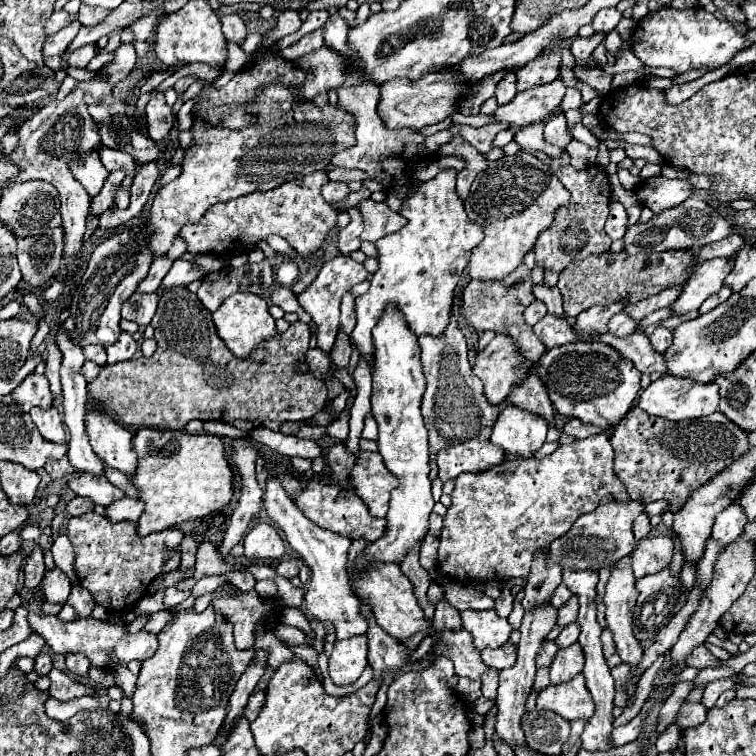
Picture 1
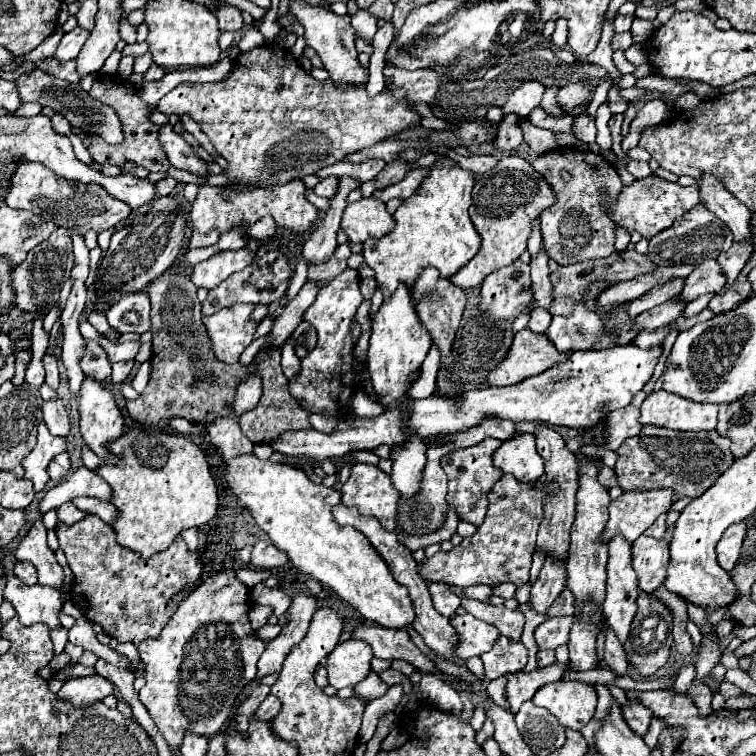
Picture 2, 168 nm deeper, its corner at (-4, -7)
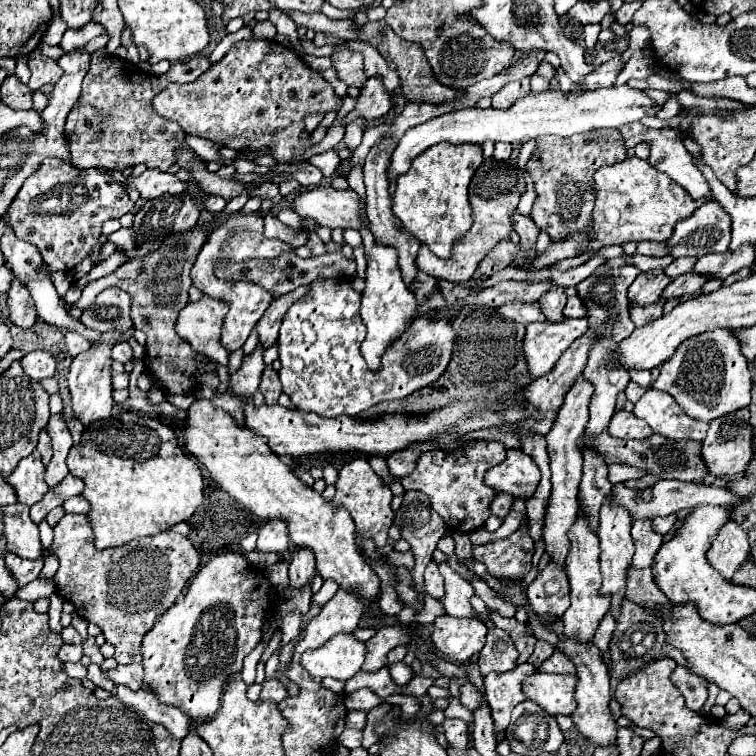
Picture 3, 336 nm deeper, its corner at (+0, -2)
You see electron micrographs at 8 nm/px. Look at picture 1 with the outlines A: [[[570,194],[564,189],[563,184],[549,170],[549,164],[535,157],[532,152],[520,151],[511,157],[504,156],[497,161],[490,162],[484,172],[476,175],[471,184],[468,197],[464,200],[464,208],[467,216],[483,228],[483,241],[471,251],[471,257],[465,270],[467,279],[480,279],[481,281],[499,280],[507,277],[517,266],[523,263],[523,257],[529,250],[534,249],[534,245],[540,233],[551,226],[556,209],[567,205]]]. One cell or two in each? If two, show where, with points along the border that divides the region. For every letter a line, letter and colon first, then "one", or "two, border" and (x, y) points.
A: one

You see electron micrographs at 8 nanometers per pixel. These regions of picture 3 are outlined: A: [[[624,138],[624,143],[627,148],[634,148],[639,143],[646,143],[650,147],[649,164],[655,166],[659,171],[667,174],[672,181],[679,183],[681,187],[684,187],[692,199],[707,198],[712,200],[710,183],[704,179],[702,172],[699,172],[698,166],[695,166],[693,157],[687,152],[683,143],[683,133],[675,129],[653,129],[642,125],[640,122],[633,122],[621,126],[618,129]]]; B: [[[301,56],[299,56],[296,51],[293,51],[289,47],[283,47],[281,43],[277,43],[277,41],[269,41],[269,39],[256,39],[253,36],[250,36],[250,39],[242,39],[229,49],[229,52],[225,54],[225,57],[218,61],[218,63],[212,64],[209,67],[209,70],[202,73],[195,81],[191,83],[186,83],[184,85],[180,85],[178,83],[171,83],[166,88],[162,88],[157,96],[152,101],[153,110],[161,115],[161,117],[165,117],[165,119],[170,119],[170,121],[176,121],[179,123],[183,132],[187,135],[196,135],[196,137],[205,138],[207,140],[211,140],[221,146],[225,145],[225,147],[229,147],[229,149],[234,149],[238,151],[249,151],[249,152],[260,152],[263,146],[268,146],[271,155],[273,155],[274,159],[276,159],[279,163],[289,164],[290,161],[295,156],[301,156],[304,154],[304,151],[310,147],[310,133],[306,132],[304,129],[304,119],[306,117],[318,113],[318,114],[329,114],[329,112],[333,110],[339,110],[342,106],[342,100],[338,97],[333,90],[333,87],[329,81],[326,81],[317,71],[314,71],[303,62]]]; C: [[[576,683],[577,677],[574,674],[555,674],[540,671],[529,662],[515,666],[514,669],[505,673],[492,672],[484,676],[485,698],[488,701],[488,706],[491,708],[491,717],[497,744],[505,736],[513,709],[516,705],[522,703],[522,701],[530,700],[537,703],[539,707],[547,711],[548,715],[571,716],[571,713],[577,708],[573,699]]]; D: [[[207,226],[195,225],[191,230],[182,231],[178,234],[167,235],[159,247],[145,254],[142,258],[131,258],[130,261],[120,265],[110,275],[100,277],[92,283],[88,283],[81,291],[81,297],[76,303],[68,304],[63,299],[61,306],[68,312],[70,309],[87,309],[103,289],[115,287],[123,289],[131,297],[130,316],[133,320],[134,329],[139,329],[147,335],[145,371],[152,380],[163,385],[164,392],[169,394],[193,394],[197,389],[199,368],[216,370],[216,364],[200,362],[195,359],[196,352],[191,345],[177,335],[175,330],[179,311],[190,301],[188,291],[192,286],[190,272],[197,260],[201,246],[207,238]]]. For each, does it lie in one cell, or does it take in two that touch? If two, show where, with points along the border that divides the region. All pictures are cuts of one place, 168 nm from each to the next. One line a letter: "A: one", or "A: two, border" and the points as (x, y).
A: one
B: one
C: two, border (537, 669), (520, 684), (522, 692), (527, 699)
D: one

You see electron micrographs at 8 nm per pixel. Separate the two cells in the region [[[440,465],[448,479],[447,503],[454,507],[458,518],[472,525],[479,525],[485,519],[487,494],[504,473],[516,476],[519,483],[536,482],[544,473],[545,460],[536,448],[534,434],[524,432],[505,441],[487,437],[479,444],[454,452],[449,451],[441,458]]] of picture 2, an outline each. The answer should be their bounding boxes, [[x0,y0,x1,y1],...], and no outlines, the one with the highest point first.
[[492,432,545,483],[440,437,503,525]]

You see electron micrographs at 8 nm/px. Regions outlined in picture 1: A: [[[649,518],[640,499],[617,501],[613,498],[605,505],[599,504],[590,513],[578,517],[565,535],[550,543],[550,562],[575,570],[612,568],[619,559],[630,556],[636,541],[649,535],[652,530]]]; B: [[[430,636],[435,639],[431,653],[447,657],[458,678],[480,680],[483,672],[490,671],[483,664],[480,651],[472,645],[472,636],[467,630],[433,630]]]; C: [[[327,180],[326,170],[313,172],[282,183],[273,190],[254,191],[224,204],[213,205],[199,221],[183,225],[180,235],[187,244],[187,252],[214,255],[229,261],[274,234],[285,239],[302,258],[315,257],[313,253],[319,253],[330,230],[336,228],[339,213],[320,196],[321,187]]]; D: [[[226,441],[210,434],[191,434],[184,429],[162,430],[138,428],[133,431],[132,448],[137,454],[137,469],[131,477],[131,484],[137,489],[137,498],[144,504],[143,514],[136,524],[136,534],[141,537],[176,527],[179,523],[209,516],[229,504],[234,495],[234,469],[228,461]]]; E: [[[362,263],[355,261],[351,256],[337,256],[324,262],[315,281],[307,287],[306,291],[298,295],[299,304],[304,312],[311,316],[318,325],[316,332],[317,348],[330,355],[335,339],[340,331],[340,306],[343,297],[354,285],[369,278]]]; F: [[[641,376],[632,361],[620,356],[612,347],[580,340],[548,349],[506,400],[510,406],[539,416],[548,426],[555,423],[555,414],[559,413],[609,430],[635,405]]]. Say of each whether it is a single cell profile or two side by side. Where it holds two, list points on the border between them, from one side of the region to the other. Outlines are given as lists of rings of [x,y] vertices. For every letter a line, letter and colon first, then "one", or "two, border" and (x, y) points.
A: two, border (643, 512), (633, 521), (632, 533), (636, 540)
B: one
C: one
D: one
E: one
F: two, border (531, 371), (542, 382), (550, 403), (556, 412)

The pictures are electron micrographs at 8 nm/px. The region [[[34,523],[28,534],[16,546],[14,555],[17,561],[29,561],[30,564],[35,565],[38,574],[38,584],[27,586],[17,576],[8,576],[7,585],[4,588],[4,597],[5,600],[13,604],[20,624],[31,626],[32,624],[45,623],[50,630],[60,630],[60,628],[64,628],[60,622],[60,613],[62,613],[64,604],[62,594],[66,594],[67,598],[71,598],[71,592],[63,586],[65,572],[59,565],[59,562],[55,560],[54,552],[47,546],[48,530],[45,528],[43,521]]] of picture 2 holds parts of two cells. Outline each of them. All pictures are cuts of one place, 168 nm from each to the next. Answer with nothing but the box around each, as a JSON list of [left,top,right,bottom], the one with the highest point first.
[[14,521,71,598],[4,575,64,630]]

